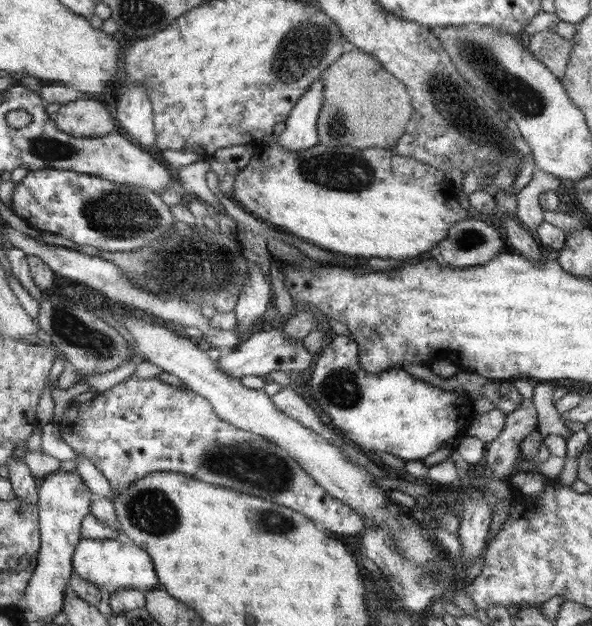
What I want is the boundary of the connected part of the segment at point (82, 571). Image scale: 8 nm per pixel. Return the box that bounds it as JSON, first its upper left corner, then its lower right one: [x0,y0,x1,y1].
[74,538,159,593]

